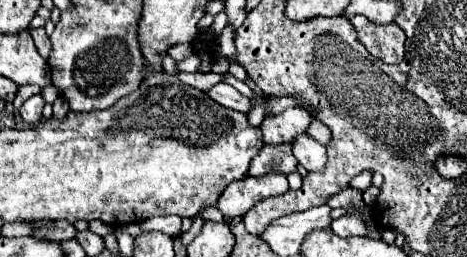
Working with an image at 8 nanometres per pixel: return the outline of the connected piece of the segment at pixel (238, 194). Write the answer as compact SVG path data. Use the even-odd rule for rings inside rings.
M271 173L271 175L259 177L259 179L247 177L247 179L231 183L221 193L215 207L225 217L243 217L257 203L265 201L267 197L283 195L287 189L289 189L289 183L287 183L287 177L283 177L283 175Z

